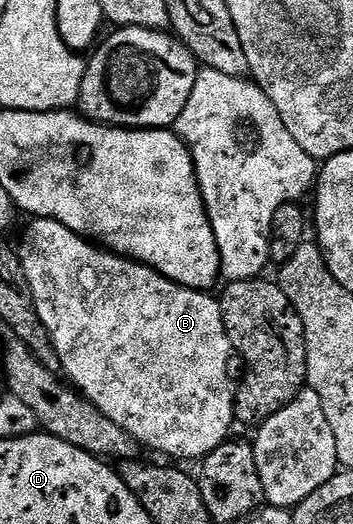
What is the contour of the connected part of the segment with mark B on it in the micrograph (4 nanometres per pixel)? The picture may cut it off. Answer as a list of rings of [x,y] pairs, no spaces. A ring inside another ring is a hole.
[[[33,218],[29,223],[32,224],[25,229],[20,247],[18,243],[20,270],[24,272],[24,280],[30,285],[36,312],[42,325],[46,325],[46,333],[50,333],[50,341],[60,358],[60,371],[66,376],[67,382],[106,417],[110,417],[114,425],[126,429],[126,433],[135,437],[136,442],[147,450],[149,447],[152,451],[161,451],[162,454],[173,455],[176,459],[200,461],[224,444],[229,438],[228,430],[236,419],[236,397],[234,383],[232,387],[232,379],[228,376],[228,362],[234,359],[234,352],[230,337],[226,333],[219,298],[206,291],[195,291],[178,285],[162,277],[154,268],[137,263],[135,259],[126,259],[123,255],[114,255],[107,249],[101,249],[95,242],[83,239],[82,236],[66,229],[66,225],[53,219]]]

